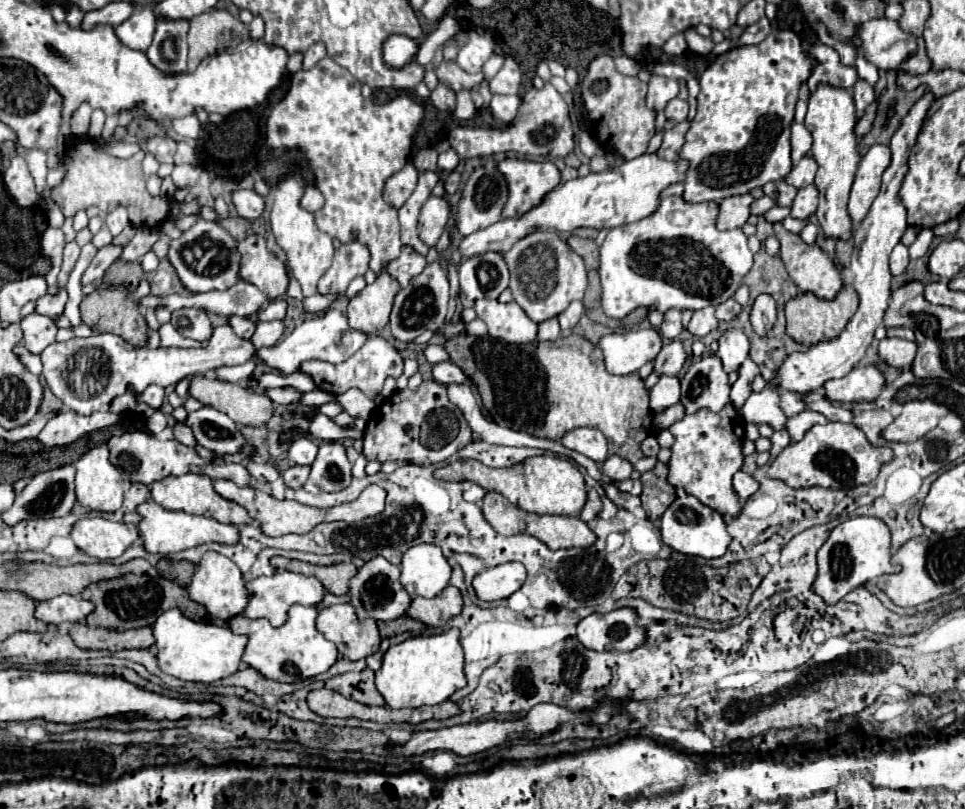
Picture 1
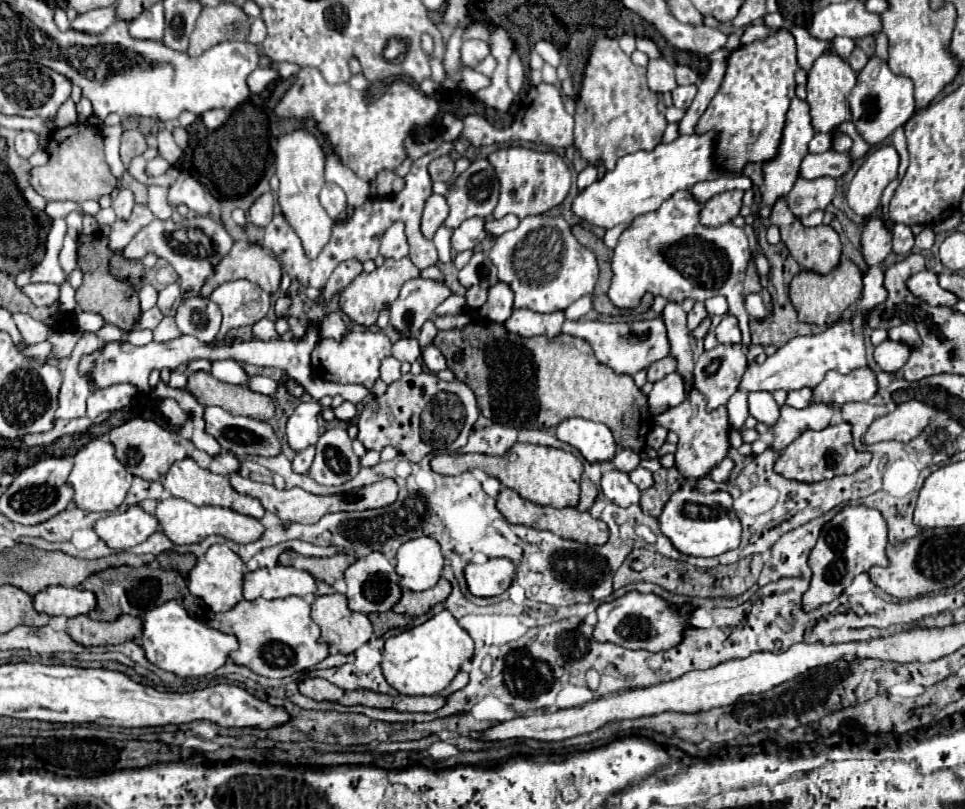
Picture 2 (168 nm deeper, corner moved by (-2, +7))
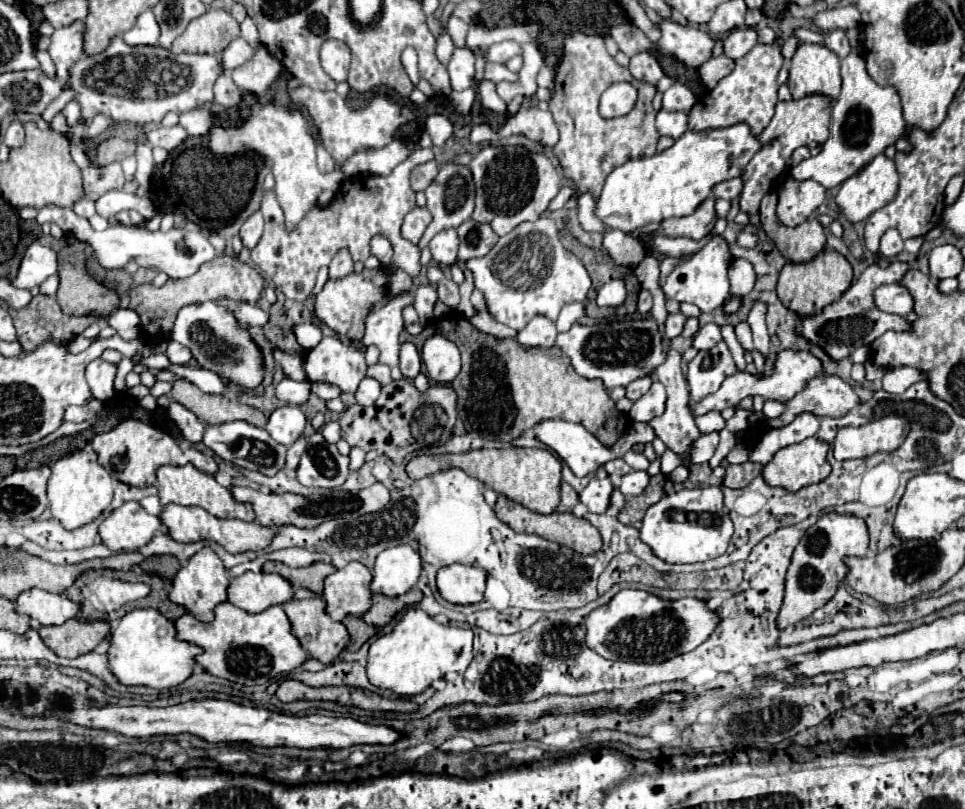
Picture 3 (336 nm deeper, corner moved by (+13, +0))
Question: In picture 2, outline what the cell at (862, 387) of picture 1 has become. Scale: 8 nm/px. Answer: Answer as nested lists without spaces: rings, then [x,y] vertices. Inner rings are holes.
[[[857,368],[849,374],[827,372],[825,380],[813,388],[813,402],[859,402],[871,400],[877,392],[877,378],[871,368]]]

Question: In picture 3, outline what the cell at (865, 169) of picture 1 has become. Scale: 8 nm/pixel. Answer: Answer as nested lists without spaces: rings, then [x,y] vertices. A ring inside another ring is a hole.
[[[878,155],[858,175],[854,175],[848,181],[842,183],[840,193],[836,195],[836,203],[838,203],[840,211],[846,215],[846,219],[850,223],[858,223],[858,221],[866,221],[874,211],[878,211],[884,205],[888,205],[896,197],[896,191],[898,191],[898,171],[896,171],[896,165],[886,155]]]

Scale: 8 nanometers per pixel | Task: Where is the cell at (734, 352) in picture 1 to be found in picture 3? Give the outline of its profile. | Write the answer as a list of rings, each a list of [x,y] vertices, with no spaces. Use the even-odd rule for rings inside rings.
[[[708,323],[704,327],[700,327],[700,331],[694,335],[694,343],[692,347],[702,351],[702,349],[712,349],[716,343],[722,341],[722,335],[720,335],[720,327],[714,325],[714,323]]]

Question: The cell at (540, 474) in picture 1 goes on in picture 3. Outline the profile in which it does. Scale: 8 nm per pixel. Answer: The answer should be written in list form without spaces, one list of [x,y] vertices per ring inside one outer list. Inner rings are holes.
[[[509,447],[501,449],[478,449],[456,455],[416,455],[406,463],[406,473],[412,479],[422,479],[436,471],[458,467],[466,471],[470,477],[480,479],[488,489],[506,495],[508,499],[528,507],[536,513],[554,513],[560,503],[560,479],[562,479],[562,463],[550,451],[541,448]]]

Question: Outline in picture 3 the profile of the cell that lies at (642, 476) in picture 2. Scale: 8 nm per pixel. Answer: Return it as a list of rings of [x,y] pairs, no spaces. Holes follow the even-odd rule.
[[[630,471],[628,475],[624,475],[624,477],[622,477],[620,491],[622,491],[626,497],[640,495],[640,491],[644,491],[644,489],[646,489],[648,479],[650,479],[650,475],[648,475],[646,471]]]

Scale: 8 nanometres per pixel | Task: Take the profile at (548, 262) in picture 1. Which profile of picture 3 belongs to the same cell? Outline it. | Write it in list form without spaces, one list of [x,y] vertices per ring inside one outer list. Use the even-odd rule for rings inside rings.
[[[550,217],[518,225],[514,231],[500,237],[488,255],[470,259],[466,267],[474,273],[476,289],[484,293],[492,319],[516,331],[524,329],[536,315],[556,321],[566,303],[586,301],[592,287],[586,267],[574,253],[564,249],[558,239],[558,229]]]

